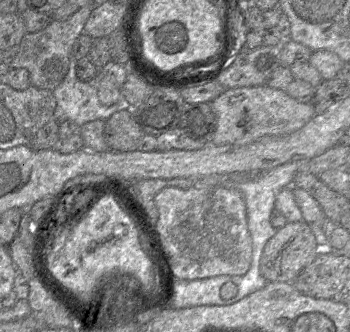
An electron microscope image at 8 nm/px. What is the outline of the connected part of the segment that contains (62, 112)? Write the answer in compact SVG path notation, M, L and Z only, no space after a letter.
M71 52L71 60L69 70L63 81L52 91L56 101L56 108L53 113L53 119L57 122L72 121L78 127L93 120L107 120L111 115L119 110L123 104L104 105L97 96L97 92L93 82L81 81L76 75L77 61L73 58Z

